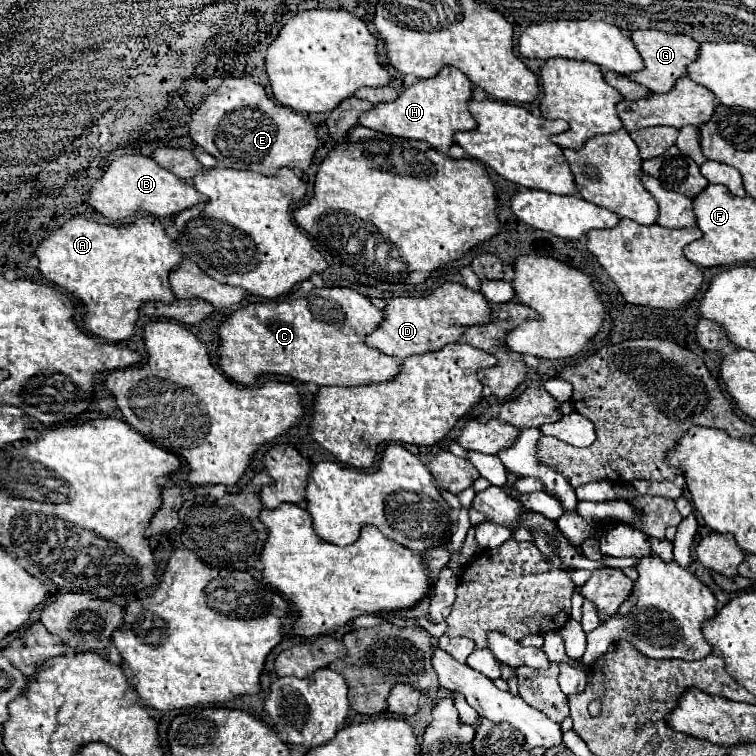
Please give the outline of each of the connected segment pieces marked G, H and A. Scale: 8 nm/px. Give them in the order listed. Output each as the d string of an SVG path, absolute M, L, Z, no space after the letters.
M632 30L630 40L640 52L644 68L640 72L628 74L628 78L646 86L652 92L668 92L674 86L674 82L686 74L686 66L696 58L696 52L700 48L700 44L694 38L688 38L684 34L668 34L660 30Z
M452 66L440 68L434 78L418 80L416 84L404 88L404 92L392 102L380 102L372 110L362 112L358 124L378 130L388 136L400 138L414 138L424 140L438 152L446 154L448 146L454 142L452 136L458 130L474 130L476 122L470 116L466 102L472 98L472 84L470 80Z
M140 216L130 224L124 226L112 226L112 224L98 224L88 218L70 218L62 228L54 230L48 238L44 238L36 250L38 258L38 270L40 274L56 284L58 288L70 292L80 300L84 306L84 328L100 338L118 342L124 338L130 338L134 334L134 322L138 320L138 308L146 300L158 300L158 302L172 302L174 294L168 284L168 272L176 268L182 260L182 254L170 244L170 238L164 232L164 226L154 216Z

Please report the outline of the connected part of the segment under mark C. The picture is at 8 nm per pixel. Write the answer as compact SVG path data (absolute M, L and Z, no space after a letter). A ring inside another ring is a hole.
M294 288L280 300L250 302L218 324L218 366L240 384L254 384L262 374L282 374L318 386L362 386L392 380L400 370L400 360L364 344L364 336L380 320L382 312L352 288Z

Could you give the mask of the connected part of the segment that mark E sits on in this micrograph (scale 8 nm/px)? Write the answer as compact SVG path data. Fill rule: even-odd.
M234 76L224 78L222 84L212 94L204 96L204 102L190 116L190 138L194 140L194 144L202 146L208 154L212 154L220 166L252 170L252 172L260 172L260 174L274 174L282 166L306 170L310 166L316 146L318 146L316 130L310 120L306 120L296 110L270 100L266 96L264 88L256 82L252 82L250 78L234 78Z

